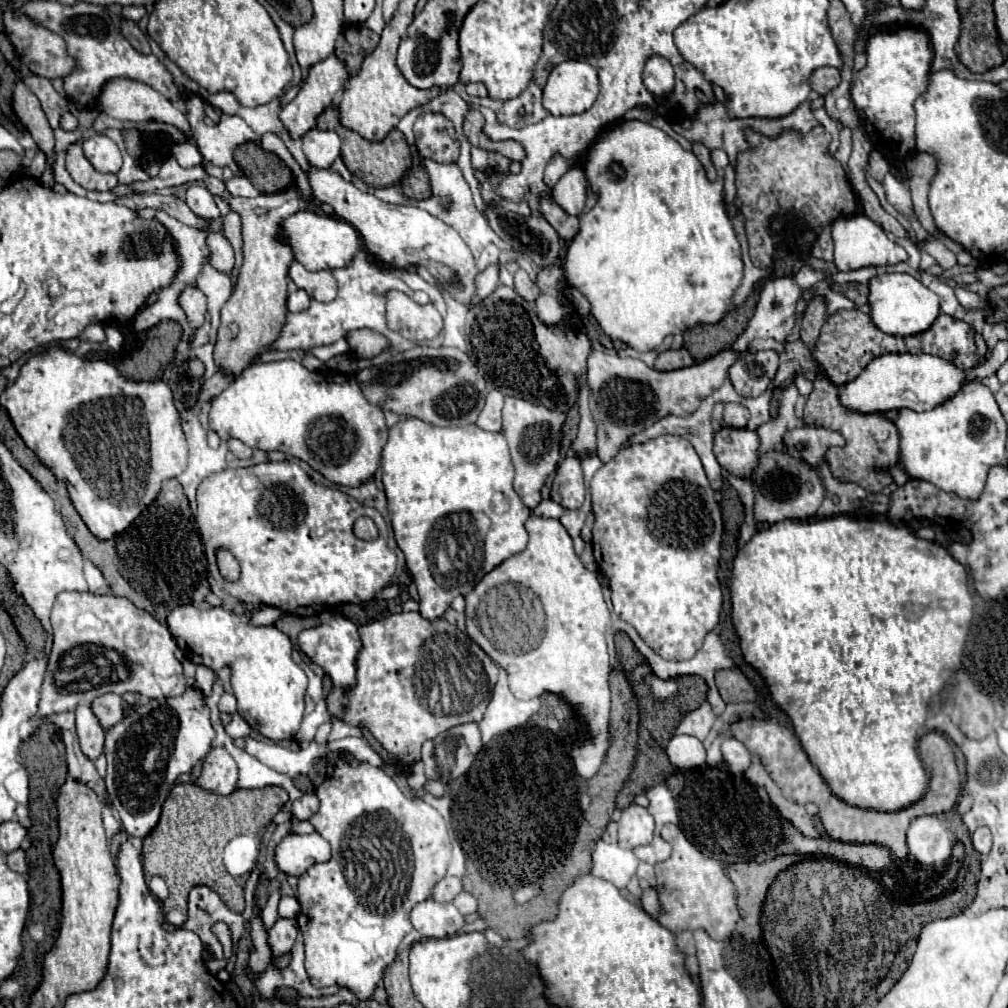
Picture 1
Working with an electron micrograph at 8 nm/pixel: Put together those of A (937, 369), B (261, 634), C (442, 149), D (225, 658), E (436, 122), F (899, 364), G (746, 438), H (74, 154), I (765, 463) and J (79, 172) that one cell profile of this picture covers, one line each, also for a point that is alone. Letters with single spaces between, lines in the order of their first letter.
A F
B D
C E
G
H J
I

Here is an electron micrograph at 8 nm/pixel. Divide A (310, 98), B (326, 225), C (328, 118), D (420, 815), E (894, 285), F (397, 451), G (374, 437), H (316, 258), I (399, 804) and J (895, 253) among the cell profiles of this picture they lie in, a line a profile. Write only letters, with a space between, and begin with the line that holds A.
A
B H
C
D I
E
F
G
J

